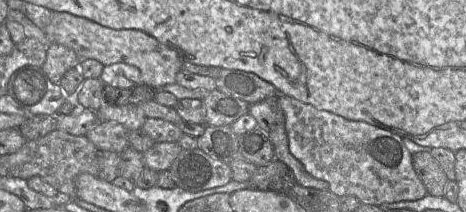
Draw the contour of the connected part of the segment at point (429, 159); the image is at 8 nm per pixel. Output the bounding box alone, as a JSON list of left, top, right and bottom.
[412,152,449,196]

